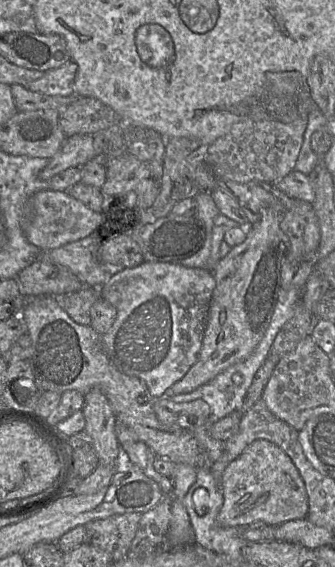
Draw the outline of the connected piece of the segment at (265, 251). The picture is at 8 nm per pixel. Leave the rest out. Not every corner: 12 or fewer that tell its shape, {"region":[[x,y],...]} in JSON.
{"region":[[266,209],[213,269],[197,361],[166,396],[246,359],[281,288],[289,240]]}

